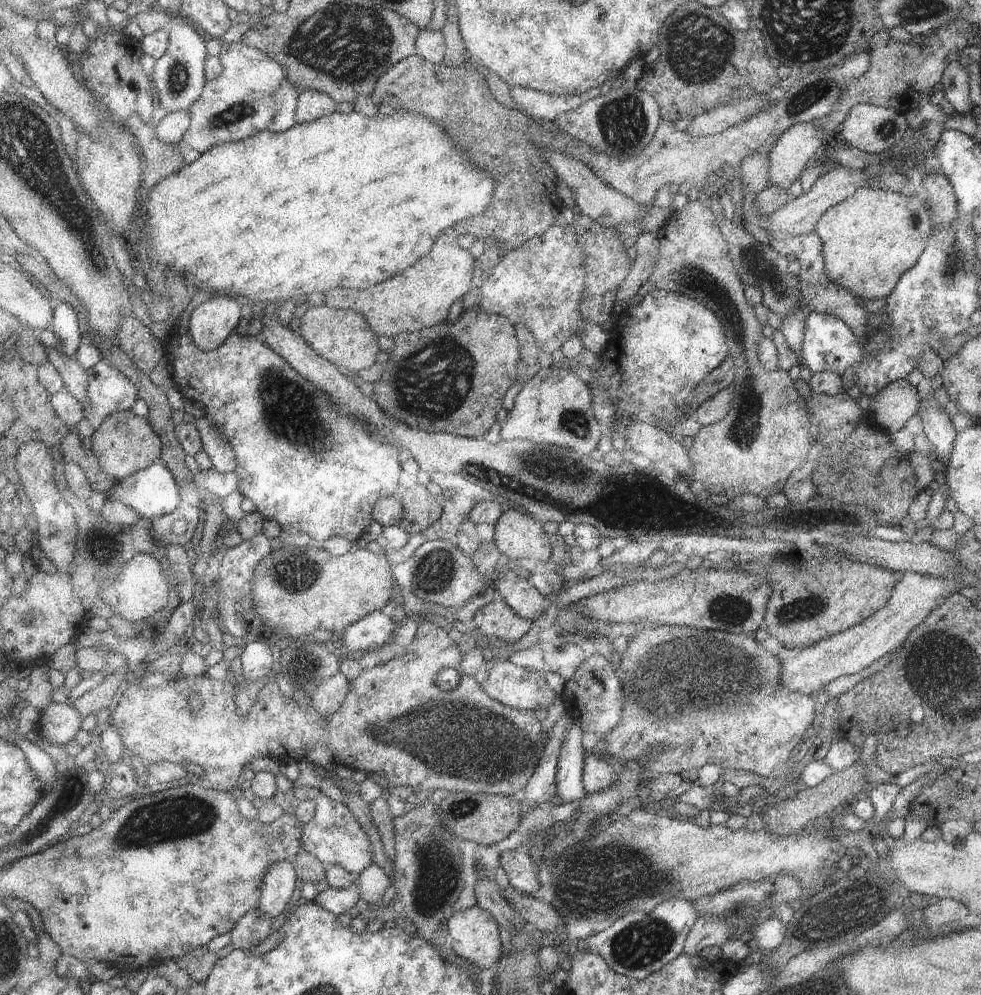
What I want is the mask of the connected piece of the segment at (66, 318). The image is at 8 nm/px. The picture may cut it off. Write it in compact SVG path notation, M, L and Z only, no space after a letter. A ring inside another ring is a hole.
M61 303L54 310L53 333L56 340L61 340L65 344L63 352L69 354L69 358L75 358L83 338L79 332L77 312L73 310L71 304Z

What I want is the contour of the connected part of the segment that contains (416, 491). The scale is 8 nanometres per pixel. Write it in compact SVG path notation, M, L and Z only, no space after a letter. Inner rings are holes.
M415 486L405 494L405 518L400 527L409 534L425 532L425 528L439 522L444 509L425 486Z

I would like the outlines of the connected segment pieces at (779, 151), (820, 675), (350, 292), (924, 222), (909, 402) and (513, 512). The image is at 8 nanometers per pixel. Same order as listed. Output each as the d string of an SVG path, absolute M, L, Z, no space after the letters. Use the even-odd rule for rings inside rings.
M803 123L787 128L770 152L765 156L769 160L769 186L779 190L788 190L788 187L800 176L803 162L809 160L819 148L825 134L836 129L825 126L814 126L812 123Z
M903 571L893 584L887 605L859 625L805 648L784 647L782 654L777 657L781 662L781 686L785 686L786 690L793 690L793 693L799 692L807 696L810 692L817 692L817 686L825 686L843 674L849 676L863 670L873 660L881 658L889 650L895 650L915 624L919 624L931 610L935 610L943 602L943 598L959 587L962 585L949 576L941 578Z
M447 232L441 234L437 238L436 245L433 250L427 254L427 257L421 258L415 266L411 266L402 274L395 276L383 283L373 285L372 288L357 291L354 289L332 289L325 293L326 305L335 309L350 309L360 313L368 320L368 324L372 327L375 335L387 336L395 338L402 333L411 333L421 331L441 325L449 318L449 308L457 300L463 299L463 296L472 290L473 284L473 269L475 266L477 252L466 249L463 250L457 242L457 238L453 233Z
M865 187L857 188L845 201L827 208L814 227L823 243L823 273L827 280L855 297L885 299L901 274L915 266L934 231L931 214L922 204L916 196Z
M905 379L885 384L877 394L862 402L870 413L871 423L889 435L898 432L919 410L920 396L916 388Z
M508 507L492 529L499 552L511 564L521 559L536 559L550 566L551 540L543 523L525 512Z

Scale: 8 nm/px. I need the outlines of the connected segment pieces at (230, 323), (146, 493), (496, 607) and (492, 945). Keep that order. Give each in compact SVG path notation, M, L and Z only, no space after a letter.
M225 296L205 300L192 312L189 332L205 353L218 350L240 326L247 307L237 298Z
M159 462L117 481L110 493L115 500L125 502L145 518L176 513L183 504L173 474Z
M502 598L495 599L478 610L471 623L481 634L496 637L504 647L523 639L531 626L540 624L519 616Z
M483 907L455 913L448 922L447 933L451 949L481 971L495 967L503 957L499 925Z

